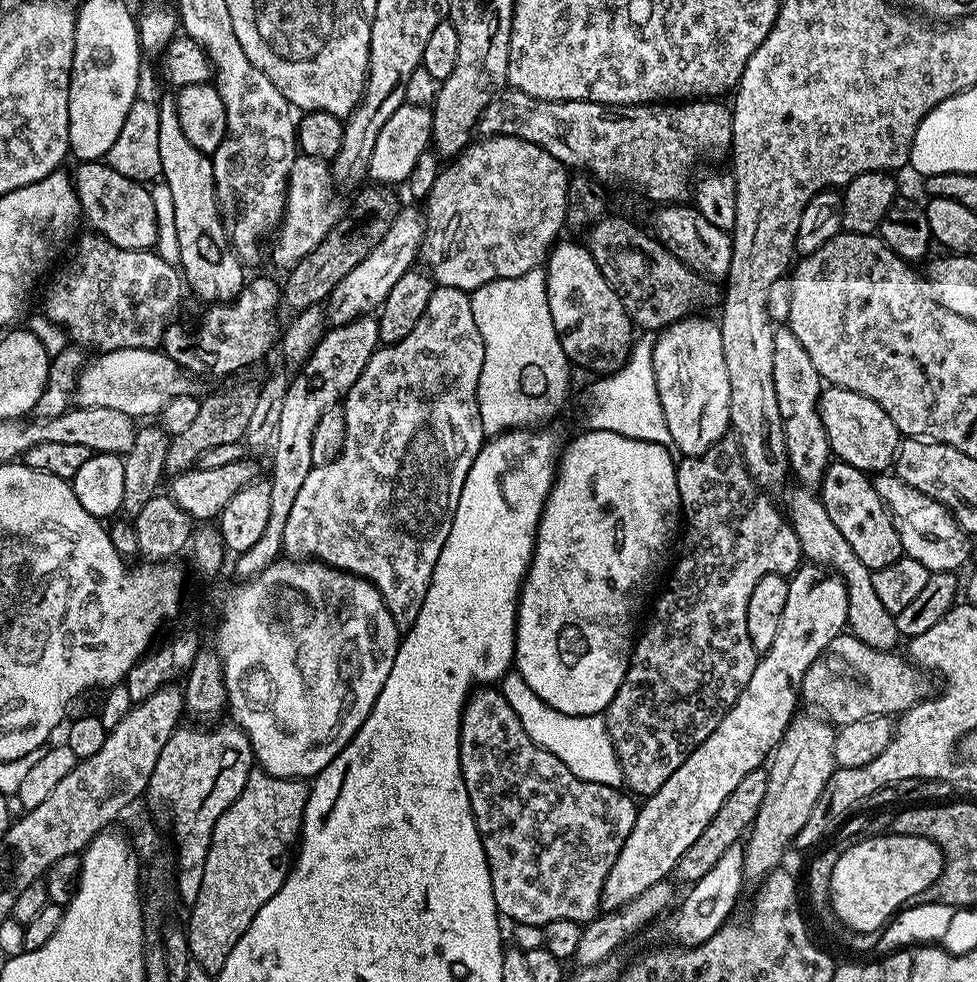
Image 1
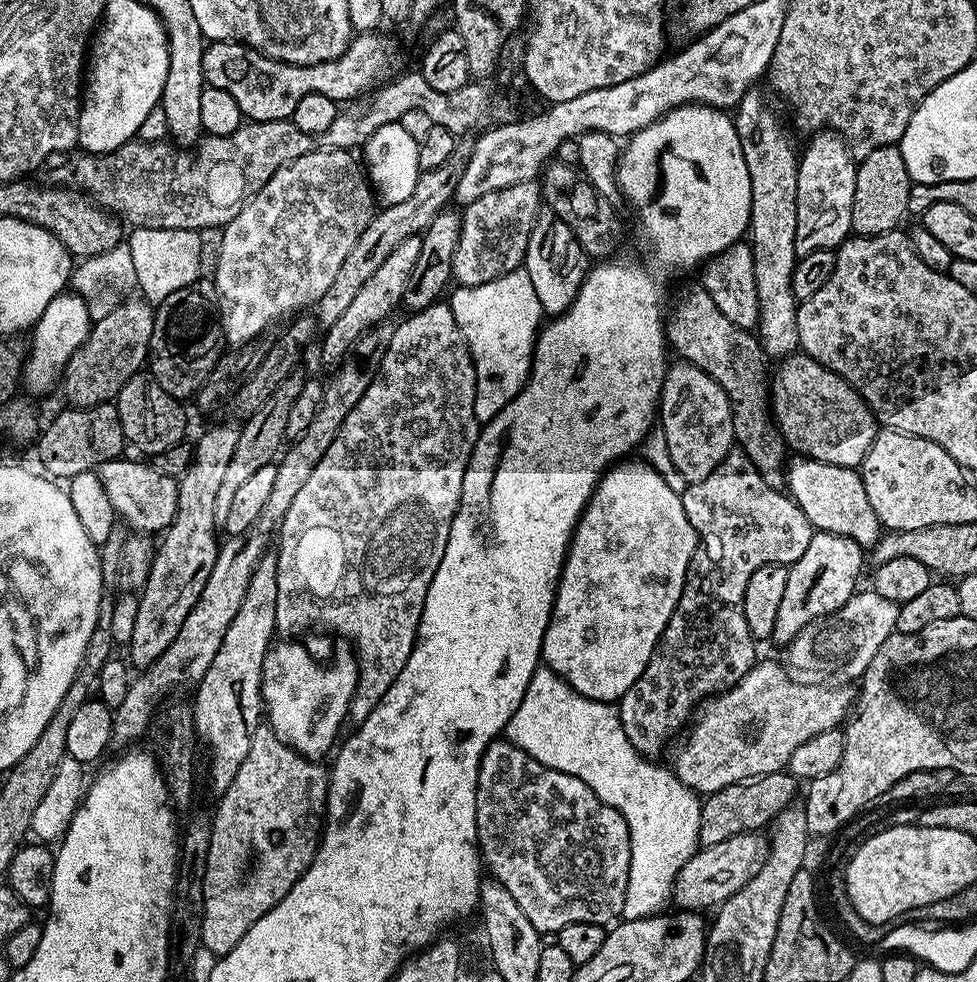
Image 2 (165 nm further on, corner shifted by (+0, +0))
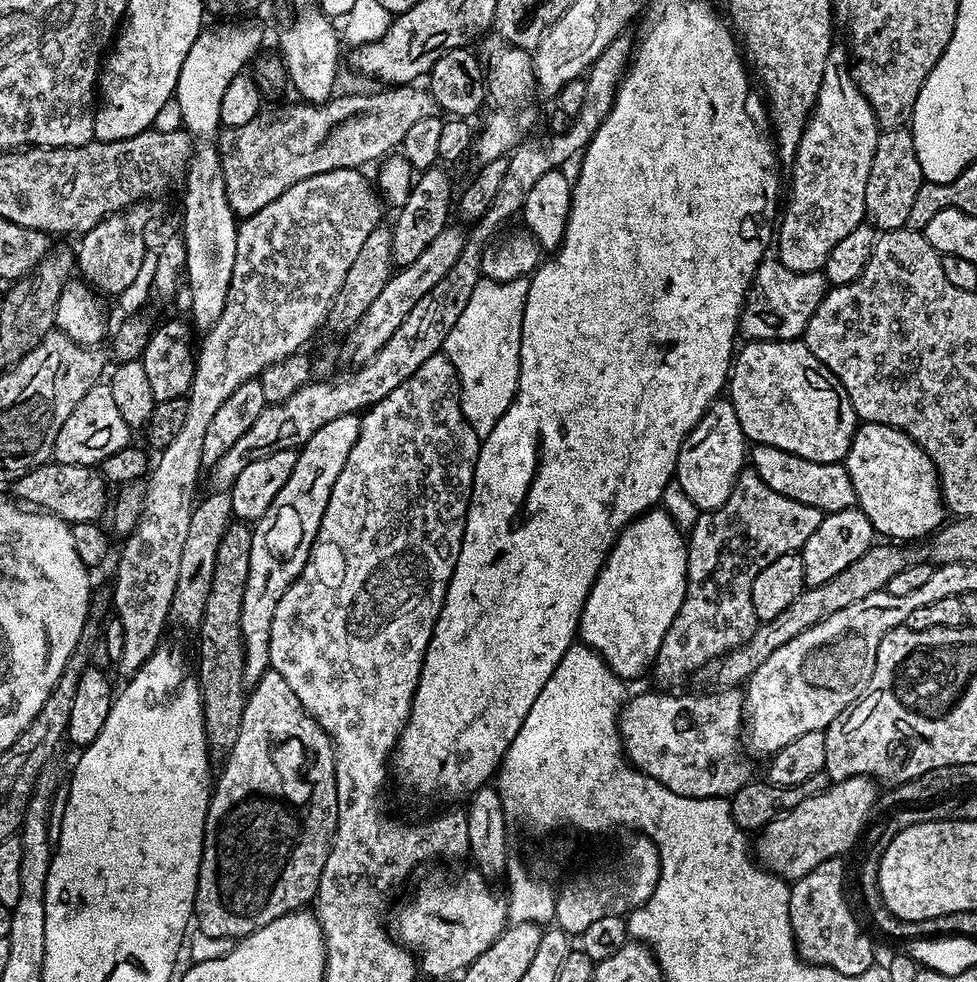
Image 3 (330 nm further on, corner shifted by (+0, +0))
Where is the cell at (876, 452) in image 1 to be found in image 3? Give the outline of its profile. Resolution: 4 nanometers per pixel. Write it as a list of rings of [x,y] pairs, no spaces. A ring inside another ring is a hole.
[[[803,339],[748,340],[745,345],[741,352],[739,349],[735,353],[726,385],[727,399],[732,402],[745,437],[753,445],[778,446],[778,450],[798,454],[798,458],[806,458],[810,462],[841,463],[856,433],[858,417],[835,374],[810,354]]]

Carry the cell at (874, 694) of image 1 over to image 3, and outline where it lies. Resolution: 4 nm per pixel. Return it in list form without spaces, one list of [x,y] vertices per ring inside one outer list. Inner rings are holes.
[[[736,686],[704,690],[701,696],[629,695],[618,713],[620,747],[632,767],[666,790],[686,798],[731,797],[753,779],[752,768],[736,756],[742,740],[744,698]]]

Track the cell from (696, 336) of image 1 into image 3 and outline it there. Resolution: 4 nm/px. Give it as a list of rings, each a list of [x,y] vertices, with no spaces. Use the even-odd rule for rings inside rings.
[[[717,398],[702,414],[685,437],[676,458],[675,483],[694,502],[700,512],[713,512],[730,498],[736,478],[746,464],[746,437],[738,416],[734,414],[731,400]],[[744,464],[744,465],[743,465]]]

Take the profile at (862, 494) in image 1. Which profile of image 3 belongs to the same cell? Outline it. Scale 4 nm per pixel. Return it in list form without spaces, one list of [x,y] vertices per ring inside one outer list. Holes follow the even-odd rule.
[[[755,445],[750,452],[750,468],[770,486],[770,490],[778,490],[786,498],[794,498],[794,502],[802,502],[806,506],[814,506],[825,514],[829,512],[841,512],[856,504],[854,486],[850,482],[848,469],[843,463],[831,464],[830,462],[810,462],[806,458],[798,458],[798,454],[790,454],[786,450],[778,450],[778,446]]]

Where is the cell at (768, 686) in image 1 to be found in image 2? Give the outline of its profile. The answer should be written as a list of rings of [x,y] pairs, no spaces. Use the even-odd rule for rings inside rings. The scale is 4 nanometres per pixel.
[[[829,532],[812,535],[806,554],[788,568],[786,590],[782,594],[782,603],[778,605],[778,622],[774,622],[771,639],[787,646],[803,628],[838,611],[850,597],[856,595],[856,583],[860,580],[864,560],[866,564],[865,549],[850,538]]]

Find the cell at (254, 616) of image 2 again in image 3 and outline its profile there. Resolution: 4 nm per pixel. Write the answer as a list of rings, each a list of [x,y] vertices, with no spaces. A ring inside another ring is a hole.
[[[354,413],[334,418],[327,422],[314,436],[297,451],[294,470],[290,470],[290,478],[286,478],[286,486],[274,494],[274,502],[266,506],[266,515],[255,521],[252,528],[252,545],[250,546],[250,574],[246,578],[246,586],[242,594],[242,634],[244,635],[244,683],[251,686],[257,684],[262,674],[269,671],[270,665],[270,622],[274,622],[274,610],[278,610],[278,602],[282,594],[286,594],[308,561],[312,544],[322,522],[322,514],[326,514],[326,502],[330,502],[330,490],[334,490],[334,482],[338,482],[338,474],[342,474],[342,466],[346,466],[346,458],[350,458],[350,450],[358,440],[360,433],[360,416]]]

